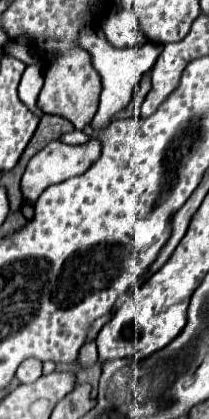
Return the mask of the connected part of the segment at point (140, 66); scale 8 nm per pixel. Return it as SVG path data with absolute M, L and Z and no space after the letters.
M89 28L89 30L81 30L81 36L77 38L77 46L81 46L83 50L87 50L91 54L91 62L93 68L97 70L97 74L101 76L101 104L99 104L99 112L95 114L91 126L93 128L103 128L111 122L111 116L119 110L123 110L129 102L131 102L131 94L133 94L133 86L139 82L139 78L153 68L157 56L161 54L163 46L161 44L153 44L147 42L143 46L137 48L115 48L107 42L105 34L101 28Z

